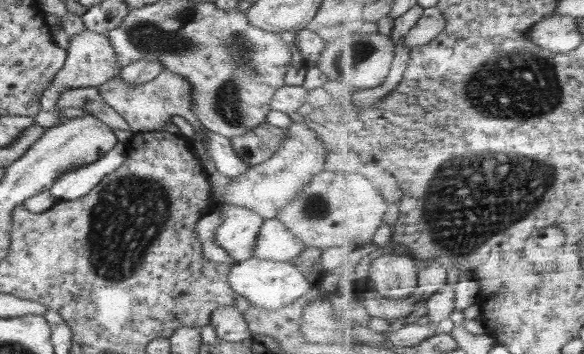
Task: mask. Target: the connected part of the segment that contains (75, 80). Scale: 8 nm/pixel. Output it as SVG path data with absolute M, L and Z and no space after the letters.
M89 29L82 30L69 43L66 61L62 69L56 73L54 83L52 83L50 89L43 91L40 98L40 107L44 111L52 111L52 109L57 107L56 102L66 89L76 88L78 86L98 87L106 83L109 79L118 76L120 72L120 62L116 60L116 52L114 52L107 34L94 32Z

